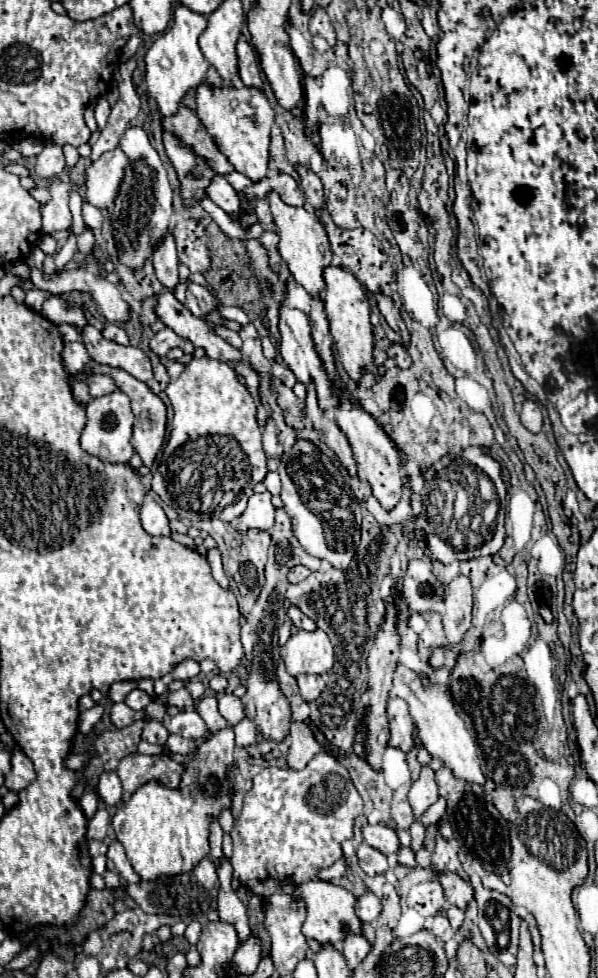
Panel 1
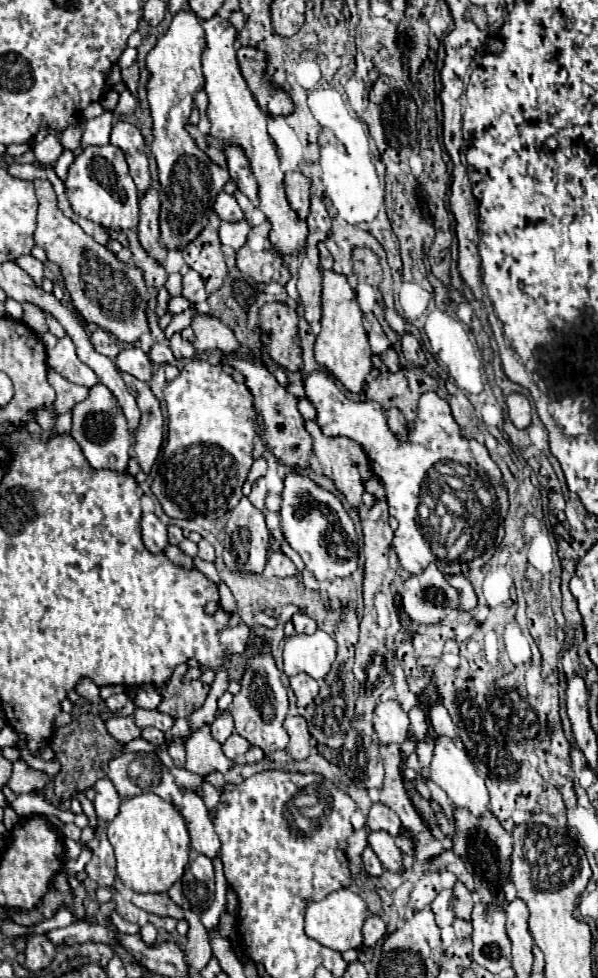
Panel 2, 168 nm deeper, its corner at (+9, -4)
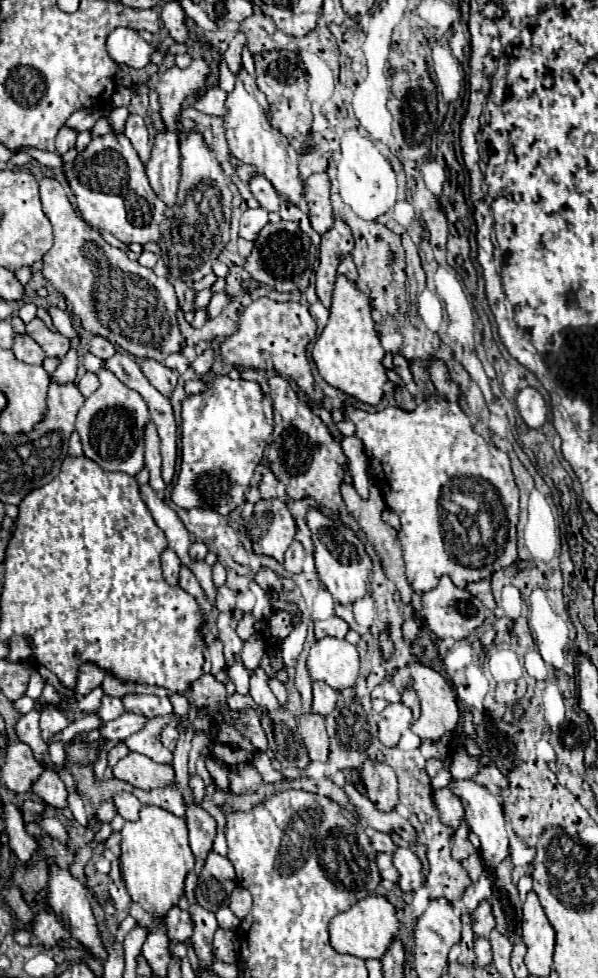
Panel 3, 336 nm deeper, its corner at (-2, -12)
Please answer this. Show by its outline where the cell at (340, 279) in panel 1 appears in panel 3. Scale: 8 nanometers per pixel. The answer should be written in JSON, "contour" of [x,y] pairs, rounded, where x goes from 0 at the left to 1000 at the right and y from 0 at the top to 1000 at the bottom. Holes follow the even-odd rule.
{"contour":[[[565,282],[552,313],[552,327],[522,354],[522,366],[535,384],[562,399],[592,405],[609,413],[629,415],[639,409],[639,395],[649,391],[645,376],[639,374],[642,356],[635,352],[625,327],[619,323],[619,307],[579,282]]]}

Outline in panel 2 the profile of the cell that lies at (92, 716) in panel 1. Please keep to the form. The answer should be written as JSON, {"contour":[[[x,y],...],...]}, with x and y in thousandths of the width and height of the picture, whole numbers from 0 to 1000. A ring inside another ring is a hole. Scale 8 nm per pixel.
{"contour":[[[135,695],[129,699],[129,710],[135,710],[139,714],[145,714],[152,720],[169,720],[169,712],[166,712],[166,701],[159,701],[152,695]]]}

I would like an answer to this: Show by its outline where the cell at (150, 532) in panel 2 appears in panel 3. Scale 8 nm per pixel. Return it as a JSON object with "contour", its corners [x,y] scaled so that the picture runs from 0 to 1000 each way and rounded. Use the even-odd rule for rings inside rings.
{"contour":[[[278,560],[271,564],[271,585],[274,585],[274,593],[284,599],[298,599],[298,585],[301,585],[301,571],[294,569],[291,562]]]}

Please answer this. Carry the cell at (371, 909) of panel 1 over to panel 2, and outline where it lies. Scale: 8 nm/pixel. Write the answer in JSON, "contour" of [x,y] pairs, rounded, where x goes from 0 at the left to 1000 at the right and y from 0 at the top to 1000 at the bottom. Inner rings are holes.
{"contour":[[[617,935],[610,945],[607,945],[607,965],[610,967],[627,967],[640,957],[644,957],[644,943],[630,935]]]}

